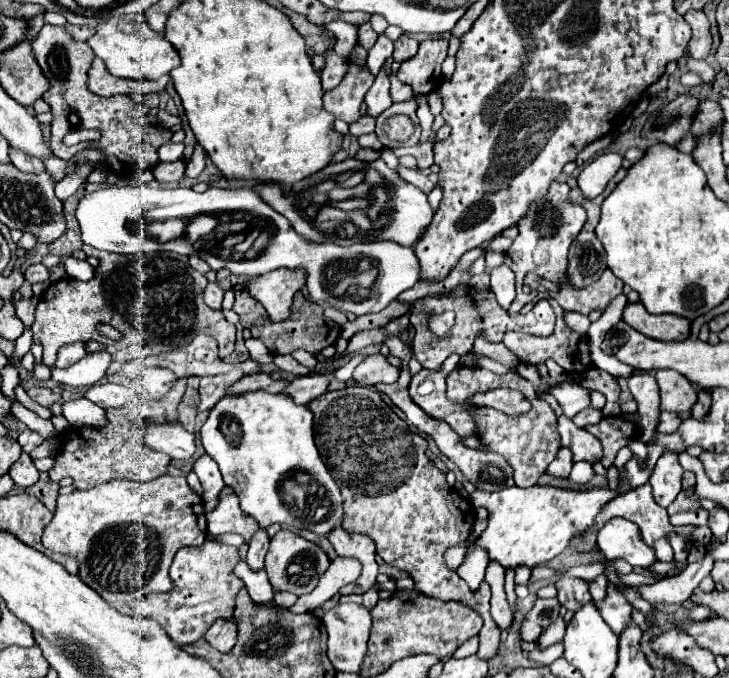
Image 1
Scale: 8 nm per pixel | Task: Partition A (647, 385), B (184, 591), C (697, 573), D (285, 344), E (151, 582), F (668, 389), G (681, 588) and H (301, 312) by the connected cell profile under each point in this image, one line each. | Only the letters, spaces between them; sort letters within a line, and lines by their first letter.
A
B
C G
D H
E
F

